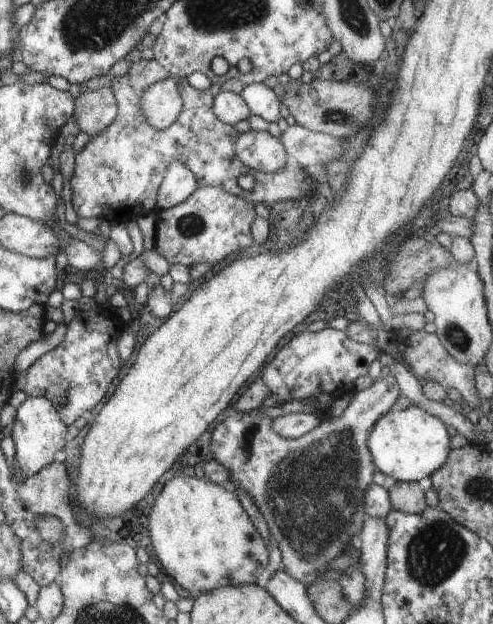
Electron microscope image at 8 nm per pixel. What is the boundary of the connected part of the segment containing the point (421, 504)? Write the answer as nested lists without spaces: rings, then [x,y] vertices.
[[[396,481],[388,490],[393,510],[408,514],[423,513],[427,507],[419,482]]]

